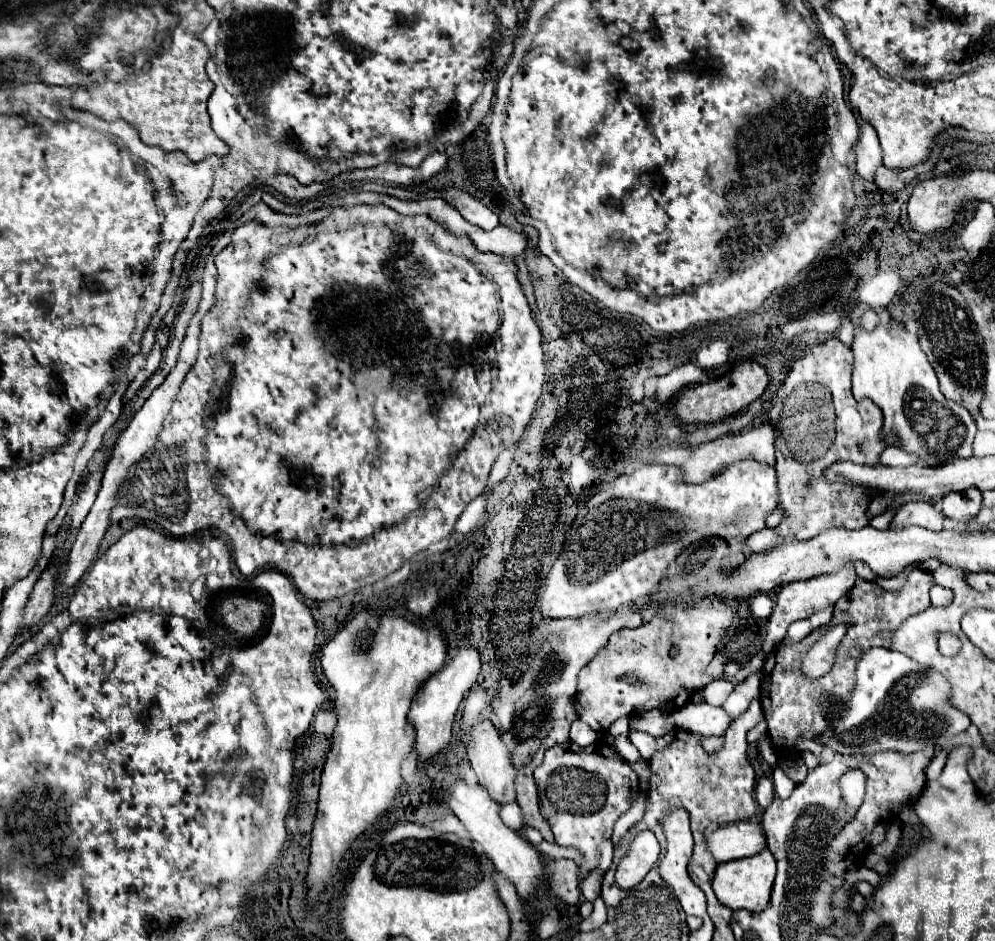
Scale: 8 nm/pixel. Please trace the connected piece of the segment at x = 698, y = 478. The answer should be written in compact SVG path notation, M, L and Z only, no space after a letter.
M757 426L757 428L751 428L751 430L741 432L737 436L721 436L721 438L715 438L711 442L703 442L703 444L693 448L693 454L685 462L679 464L679 470L683 474L683 482L689 482L689 484L703 482L707 478L713 478L721 470L725 470L729 464L745 460L745 458L775 466L777 460L775 460L775 454L773 454L775 452L773 440L775 440L775 434L773 434L771 426Z

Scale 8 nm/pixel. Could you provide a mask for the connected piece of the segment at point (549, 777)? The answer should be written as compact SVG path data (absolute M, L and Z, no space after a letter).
M573 742L557 744L545 752L543 764L535 770L535 782L539 790L539 804L541 804L541 814L549 822L555 842L559 846L571 846L577 848L583 854L583 862L579 864L579 880L583 880L591 870L597 868L599 864L599 840L609 838L613 824L617 818L631 806L631 776L633 770L629 762L613 748L607 744L595 744L589 748L579 748Z

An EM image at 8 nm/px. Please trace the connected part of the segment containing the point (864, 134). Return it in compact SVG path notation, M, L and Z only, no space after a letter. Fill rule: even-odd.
M861 120L859 124L859 140L855 144L855 156L857 156L857 174L865 180L875 180L875 166L881 162L881 146L875 128Z

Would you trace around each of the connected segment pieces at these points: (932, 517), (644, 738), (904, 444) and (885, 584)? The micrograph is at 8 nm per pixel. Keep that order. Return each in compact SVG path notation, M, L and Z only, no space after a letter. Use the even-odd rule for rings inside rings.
M907 502L901 506L901 510L897 510L891 526L921 526L933 532L943 530L943 522L945 516L939 510L939 506L931 504L931 502Z
M631 730L629 740L637 746L637 750L641 752L641 756L645 760L651 760L651 754L655 752L655 738L653 736L649 736L645 732L639 732L639 730Z
M879 320L877 326L867 332L865 328L855 330L853 338L853 396L871 398L885 414L885 424L893 426L897 446L919 454L921 466L939 466L955 458L971 458L971 446L977 432L977 422L959 402L947 400L931 368L925 352L919 346L919 338L909 334L903 324L895 320ZM963 424L965 432L959 432Z
M908 570L901 572L897 576L891 577L891 578L883 578L876 576L875 583L883 588L884 590L893 591L898 590L899 588L902 588L905 580L907 578Z

